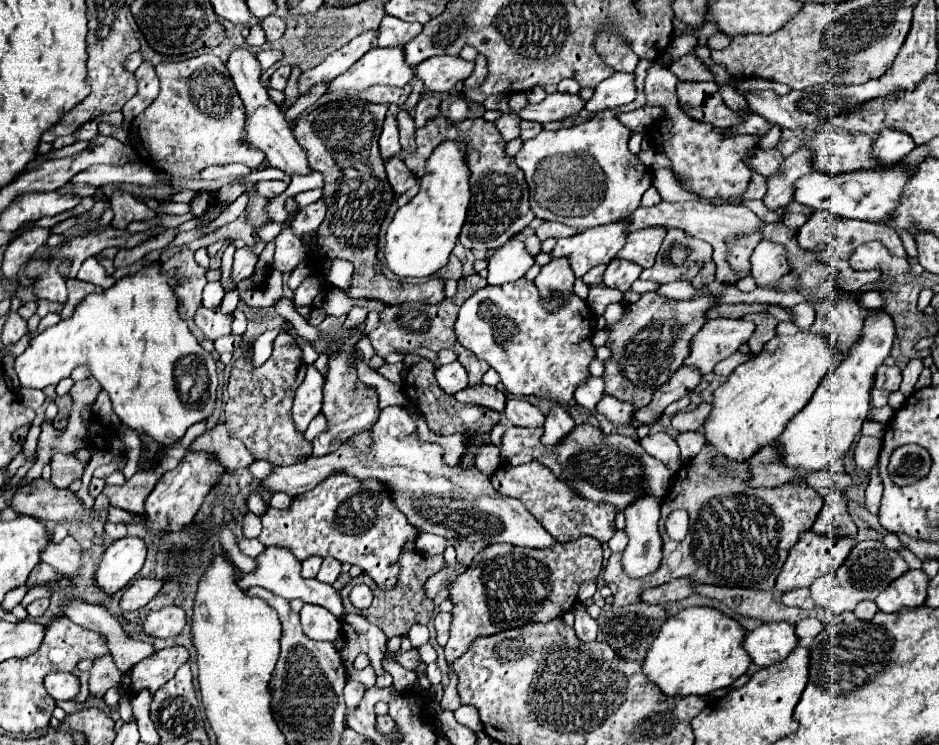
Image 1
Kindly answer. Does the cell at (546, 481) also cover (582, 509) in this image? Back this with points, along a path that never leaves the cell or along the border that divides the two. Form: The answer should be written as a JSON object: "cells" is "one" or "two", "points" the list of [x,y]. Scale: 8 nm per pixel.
{"cells":"one","points":[[572,505]]}

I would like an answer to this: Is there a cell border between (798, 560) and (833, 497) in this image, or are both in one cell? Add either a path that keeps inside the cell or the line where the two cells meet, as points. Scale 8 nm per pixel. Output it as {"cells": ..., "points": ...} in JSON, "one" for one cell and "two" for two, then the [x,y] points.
{"cells":"two","points":[[812,529],[816,534],[834,537],[835,539],[838,539],[839,537],[856,537]]}

